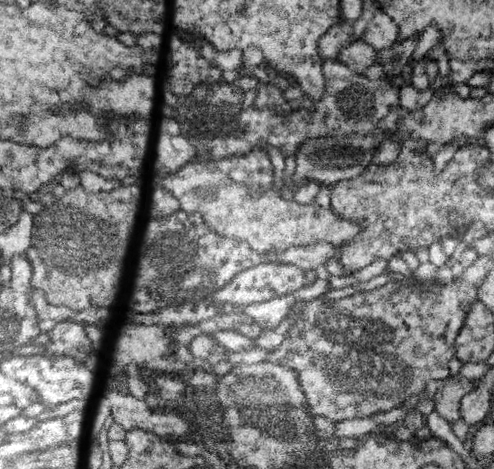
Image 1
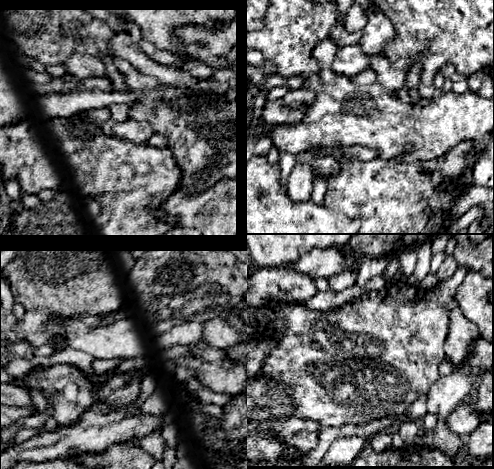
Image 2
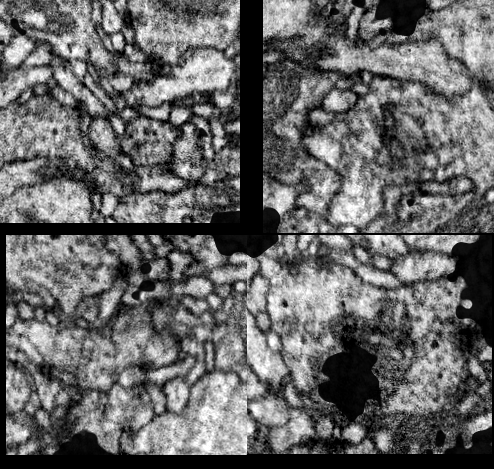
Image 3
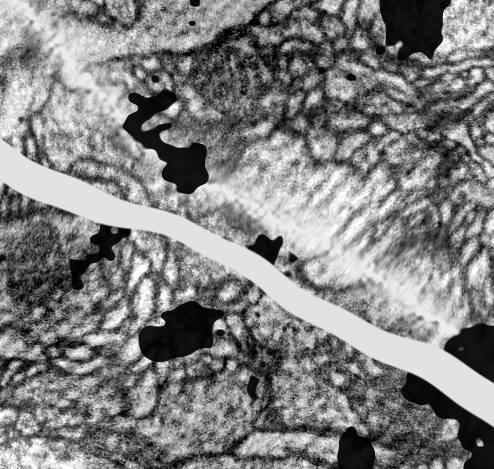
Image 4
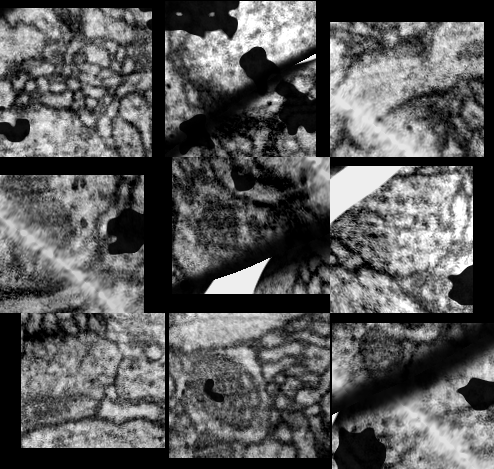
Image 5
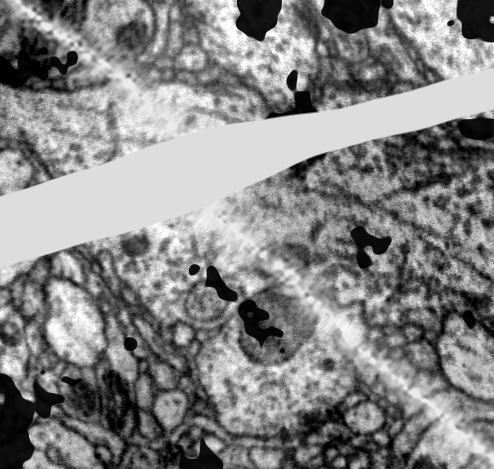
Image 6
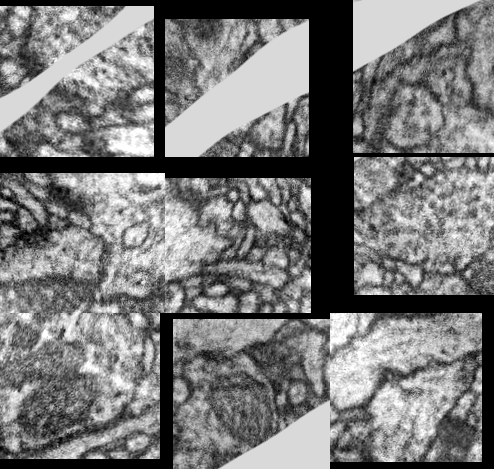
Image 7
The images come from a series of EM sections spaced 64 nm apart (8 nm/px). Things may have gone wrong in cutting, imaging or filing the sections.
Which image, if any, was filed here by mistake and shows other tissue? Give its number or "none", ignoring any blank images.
6

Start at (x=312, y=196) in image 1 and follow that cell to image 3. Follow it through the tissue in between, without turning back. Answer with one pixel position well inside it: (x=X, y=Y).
(x=176, y=390)

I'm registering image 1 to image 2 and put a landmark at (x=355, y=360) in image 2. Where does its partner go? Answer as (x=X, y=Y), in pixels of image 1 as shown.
(x=360, y=351)

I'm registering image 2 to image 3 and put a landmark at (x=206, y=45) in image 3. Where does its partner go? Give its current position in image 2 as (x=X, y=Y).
(x=40, y=304)

